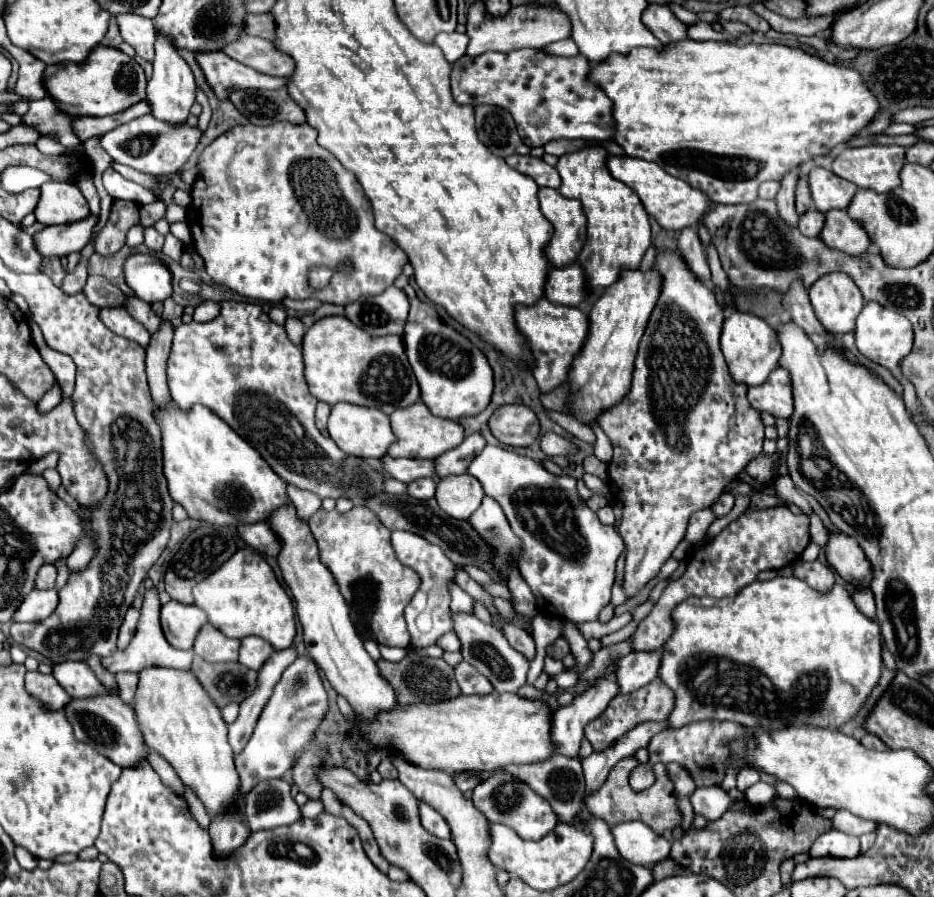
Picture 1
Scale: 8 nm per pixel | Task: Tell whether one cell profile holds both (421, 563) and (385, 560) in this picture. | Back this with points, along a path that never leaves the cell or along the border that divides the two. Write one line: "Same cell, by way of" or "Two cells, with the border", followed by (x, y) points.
Two cells, with the border (391, 532), (391, 544), (396, 557), (404, 565), (416, 571), (421, 579), (420, 588), (405, 608), (405, 617)

